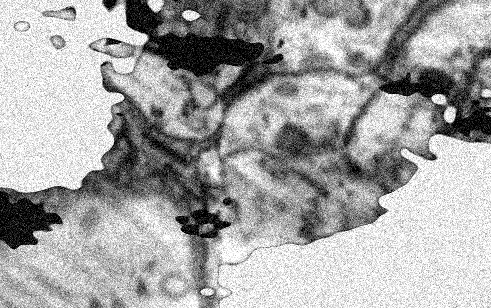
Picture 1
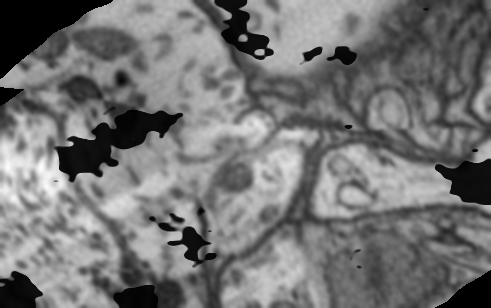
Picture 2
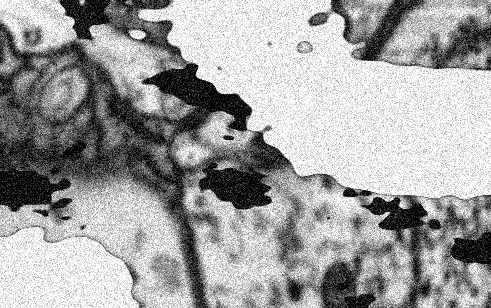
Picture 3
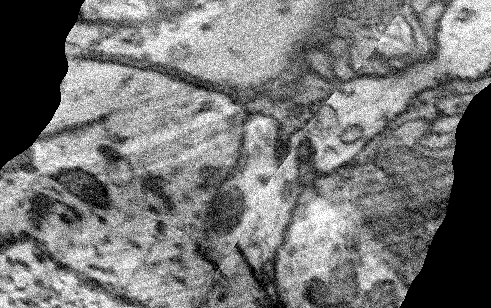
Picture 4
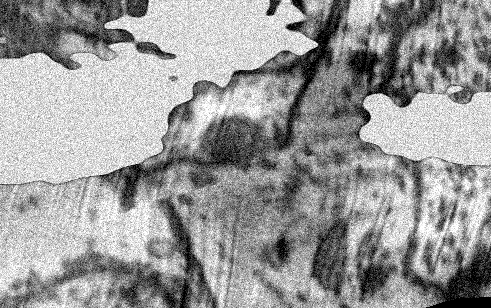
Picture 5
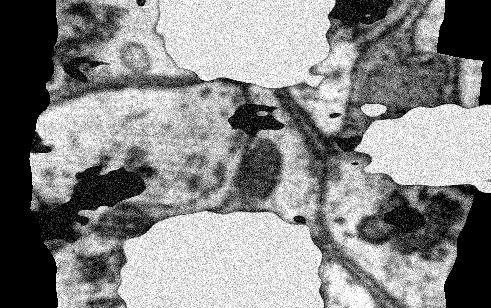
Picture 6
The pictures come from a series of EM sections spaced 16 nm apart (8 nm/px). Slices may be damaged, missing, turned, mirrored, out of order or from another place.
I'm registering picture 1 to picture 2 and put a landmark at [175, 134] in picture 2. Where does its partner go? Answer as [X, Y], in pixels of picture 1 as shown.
[315, 211]

